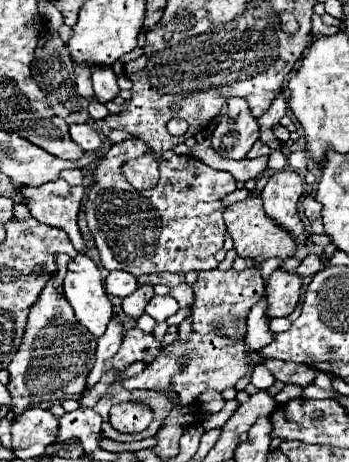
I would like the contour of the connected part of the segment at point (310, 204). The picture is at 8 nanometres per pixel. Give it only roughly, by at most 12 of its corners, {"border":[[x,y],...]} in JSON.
{"border":[[304,198],[304,214],[312,232],[322,234],[322,204]]}

